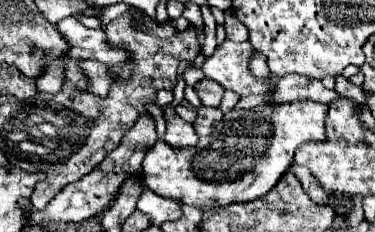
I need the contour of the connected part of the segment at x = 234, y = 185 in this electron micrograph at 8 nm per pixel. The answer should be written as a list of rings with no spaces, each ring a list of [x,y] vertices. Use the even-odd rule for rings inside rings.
[[[309,99],[285,105],[261,105],[225,115],[219,121],[221,125],[215,127],[215,133],[201,139],[199,149],[175,149],[165,141],[157,141],[143,159],[145,187],[161,197],[177,199],[205,211],[259,199],[267,195],[289,169],[293,153],[301,143],[325,139],[325,113],[327,105]],[[221,145],[239,145],[239,153],[225,153]]]

